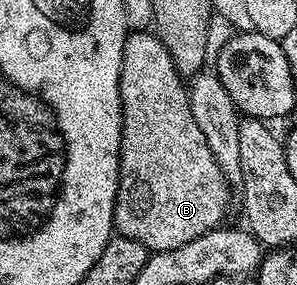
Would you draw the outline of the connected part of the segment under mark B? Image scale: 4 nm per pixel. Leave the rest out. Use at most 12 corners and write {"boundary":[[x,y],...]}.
{"boundary":[[155,33],[122,52],[115,233],[217,229],[230,183]]}

